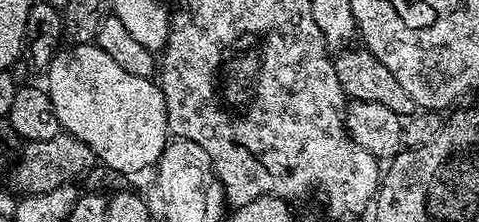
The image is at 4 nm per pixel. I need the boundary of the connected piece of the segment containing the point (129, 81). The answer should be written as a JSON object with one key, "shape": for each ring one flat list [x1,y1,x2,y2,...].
{"shape":[[74,43,71,49,59,48,48,70,48,92,59,126,88,147,101,164,133,175,141,169,157,166,168,142,166,104,161,88,151,78,132,75,101,49,97,43]]}

